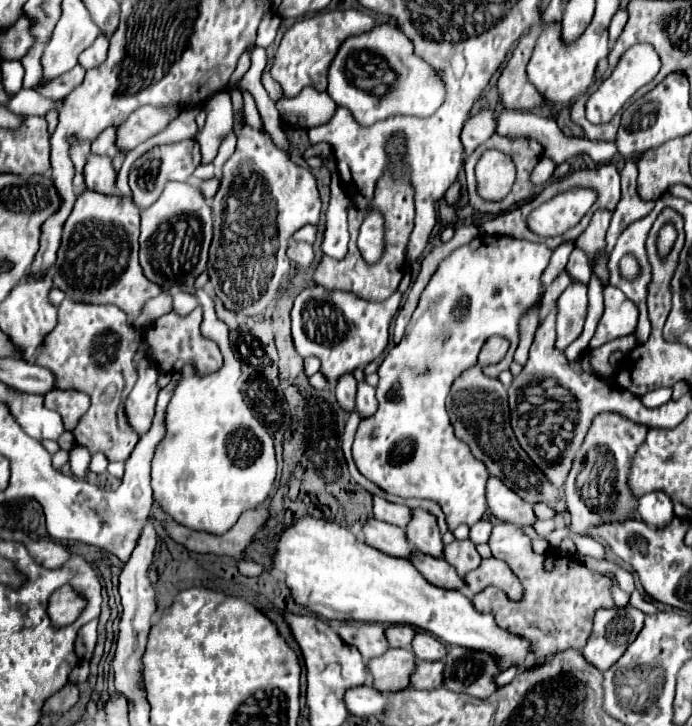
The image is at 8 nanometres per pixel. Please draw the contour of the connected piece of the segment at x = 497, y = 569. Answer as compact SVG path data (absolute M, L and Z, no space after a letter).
M495 557L483 559L477 569L473 569L471 573L465 575L465 583L469 585L469 589L473 593L479 593L485 587L495 585L495 587L503 589L507 593L507 597L513 601L519 601L523 597L521 583L515 577L515 573L511 571L511 567L505 561L495 559Z

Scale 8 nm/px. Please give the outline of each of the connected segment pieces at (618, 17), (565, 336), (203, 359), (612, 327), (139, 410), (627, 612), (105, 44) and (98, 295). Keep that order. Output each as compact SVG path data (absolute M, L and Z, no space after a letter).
M617 11L609 23L609 49L613 47L613 43L617 41L617 37L621 35L623 27L627 23L627 13L625 11Z
M574 282L557 300L557 347L563 351L569 341L575 341L581 333L581 325L587 315L587 286Z
M201 307L193 309L189 315L177 315L177 313L167 313L157 317L147 329L145 329L145 341L149 345L151 351L151 359L155 361L155 365L159 369L163 369L165 373L173 373L179 371L183 365L187 365L189 361L193 361L197 365L197 369L219 369L221 367L221 353L215 341L207 339L201 335Z
M611 285L605 287L605 311L599 319L597 331L589 341L589 349L597 349L607 341L613 341L623 335L631 335L637 327L639 311L637 307Z
M143 359L137 365L137 373L139 373L139 379L125 403L125 411L127 411L129 423L139 433L145 433L145 429L149 429L149 421L153 421L155 401L159 393L157 367L149 359Z
M627 607L599 609L593 621L593 633L581 651L599 671L607 671L635 641L645 621L645 613Z
M99 35L93 41L93 45L79 55L79 65L85 67L85 69L99 67L105 61L105 57L107 57L107 49L109 49L109 39L105 35Z
M85 191L79 195L69 219L63 227L61 247L53 265L53 281L69 297L81 303L111 303L137 317L151 297L161 289L151 283L139 265L139 207L117 195L101 195Z

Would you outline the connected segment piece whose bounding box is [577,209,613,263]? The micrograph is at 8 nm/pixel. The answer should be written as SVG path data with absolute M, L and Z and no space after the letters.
M599 209L593 213L593 219L589 223L589 227L577 237L577 247L585 249L589 253L591 263L595 261L595 253L603 249L603 241L605 241L605 231L609 227L611 221L611 211L609 209Z

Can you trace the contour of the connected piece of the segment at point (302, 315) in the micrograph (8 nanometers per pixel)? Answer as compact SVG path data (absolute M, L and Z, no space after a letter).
M311 285L295 297L291 309L295 349L301 357L319 357L323 375L335 383L341 373L365 367L385 351L389 339L389 323L397 313L399 303L401 293L395 293L387 301L373 303L353 297L353 293L341 293L321 285Z

